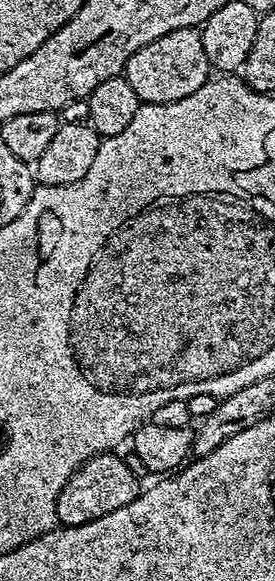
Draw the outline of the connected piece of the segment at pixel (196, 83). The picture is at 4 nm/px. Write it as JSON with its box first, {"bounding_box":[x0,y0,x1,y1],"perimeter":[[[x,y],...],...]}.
{"bounding_box":[123,28,210,104],"perimeter":[[[183,28],[174,30],[138,50],[128,59],[128,65],[124,68],[123,75],[134,78],[137,92],[143,94],[145,104],[157,103],[158,96],[152,92],[160,92],[164,84],[160,81],[160,67],[168,60],[168,93],[166,99],[170,102],[178,102],[194,90],[198,90],[210,78],[210,65],[206,58],[206,50],[202,46],[202,38],[196,28]]]}

